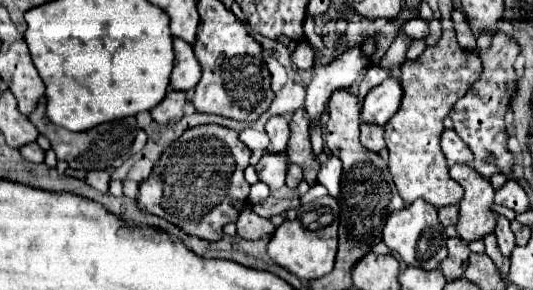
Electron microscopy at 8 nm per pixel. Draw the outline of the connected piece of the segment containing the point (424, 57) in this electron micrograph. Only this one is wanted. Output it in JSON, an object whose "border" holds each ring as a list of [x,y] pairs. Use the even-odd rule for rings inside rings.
{"border":[[[447,30],[441,34],[441,40],[435,46],[427,46],[417,60],[401,64],[403,98],[397,114],[385,126],[385,144],[389,150],[389,172],[405,204],[423,198],[435,208],[441,208],[459,204],[463,198],[461,184],[451,180],[447,174],[447,162],[443,158],[439,138],[445,130],[443,118],[479,76],[481,58],[475,52],[463,50],[455,40],[455,32]]]}

